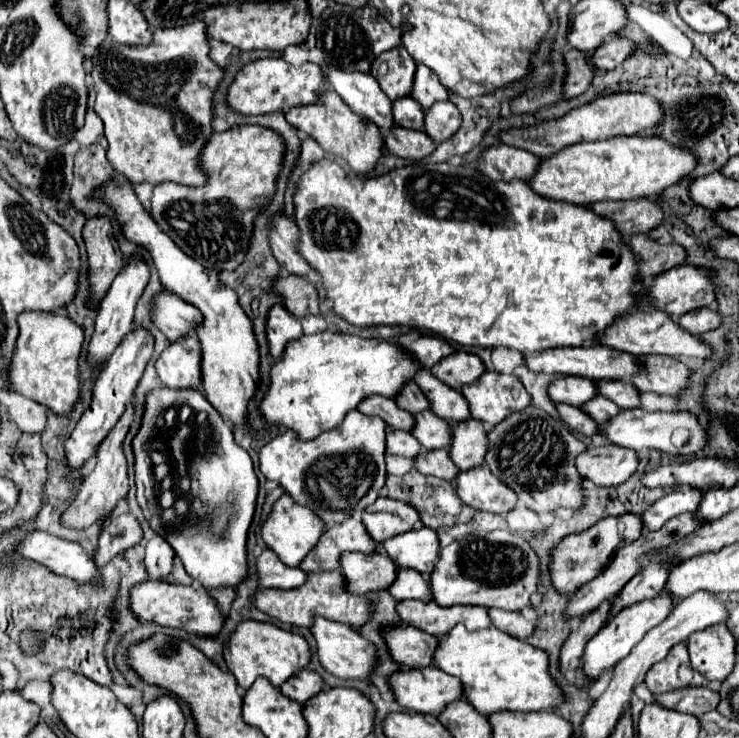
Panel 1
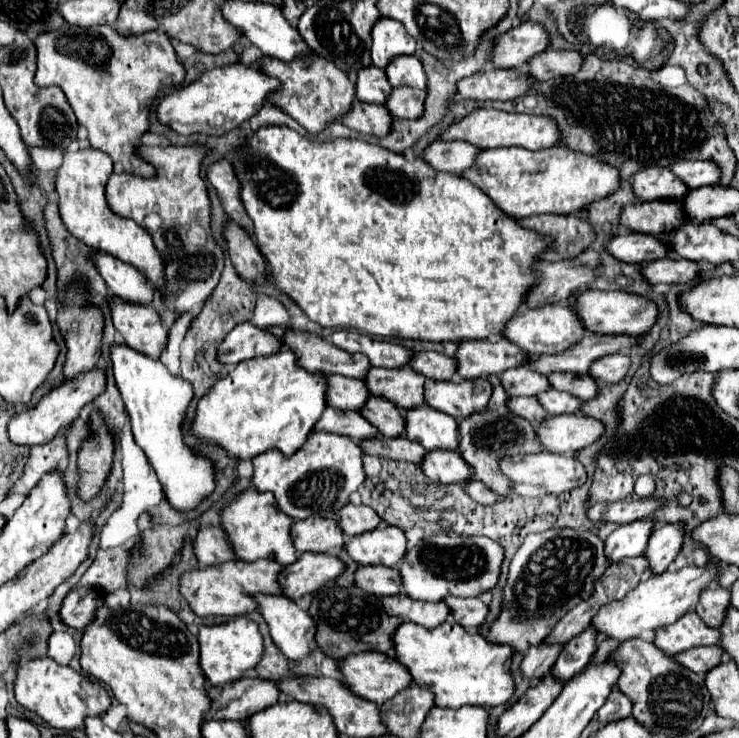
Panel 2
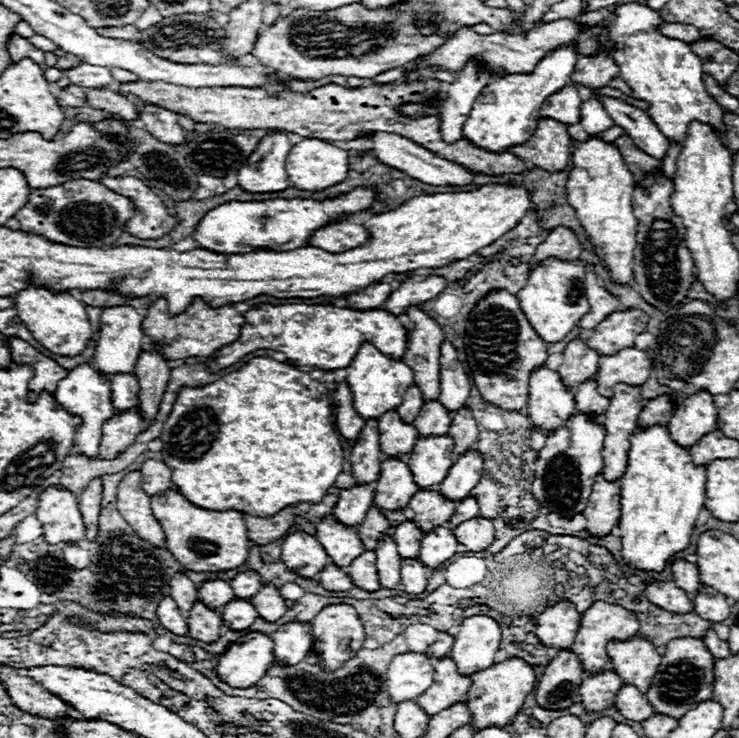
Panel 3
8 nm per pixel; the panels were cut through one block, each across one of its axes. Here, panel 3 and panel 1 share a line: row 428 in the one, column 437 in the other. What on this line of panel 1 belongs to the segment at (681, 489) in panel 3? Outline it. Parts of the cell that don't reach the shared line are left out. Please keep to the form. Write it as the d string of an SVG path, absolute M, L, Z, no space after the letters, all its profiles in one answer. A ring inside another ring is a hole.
M458 624L438 640L438 648L434 650L432 658L436 668L456 676L462 682L464 700L484 716L492 714L494 710L552 710L564 700L560 686L548 672L546 654L528 642L512 638L496 628L470 632L466 626Z

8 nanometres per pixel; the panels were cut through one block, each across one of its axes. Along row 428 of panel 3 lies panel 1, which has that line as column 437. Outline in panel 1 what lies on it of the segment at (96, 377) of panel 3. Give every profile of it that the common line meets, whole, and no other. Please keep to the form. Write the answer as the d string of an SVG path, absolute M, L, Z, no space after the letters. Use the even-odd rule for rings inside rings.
M418 64L416 68L410 94L422 104L422 108L430 108L434 102L448 100L448 90L438 82L438 76L424 64Z

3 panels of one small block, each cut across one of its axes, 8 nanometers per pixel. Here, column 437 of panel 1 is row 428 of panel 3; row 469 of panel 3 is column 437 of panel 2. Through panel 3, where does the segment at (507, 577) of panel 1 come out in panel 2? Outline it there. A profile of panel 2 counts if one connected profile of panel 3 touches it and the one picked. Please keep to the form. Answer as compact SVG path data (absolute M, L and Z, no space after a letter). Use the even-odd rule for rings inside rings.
M434 534L406 552L400 562L400 574L404 590L412 600L440 602L448 596L476 598L496 586L502 560L504 548L486 536Z

